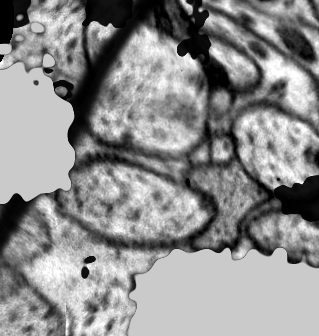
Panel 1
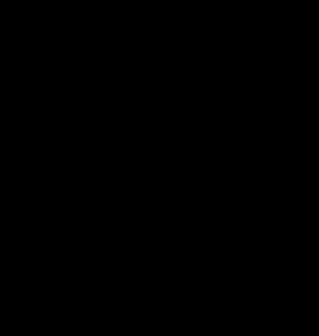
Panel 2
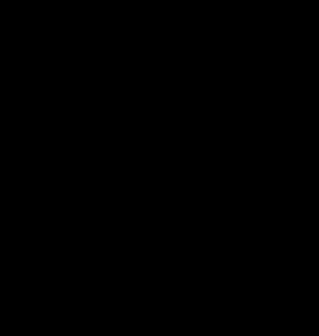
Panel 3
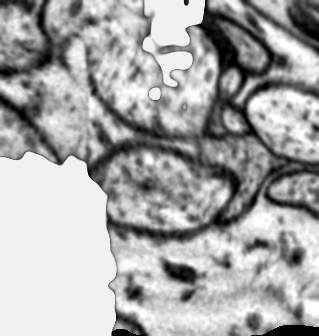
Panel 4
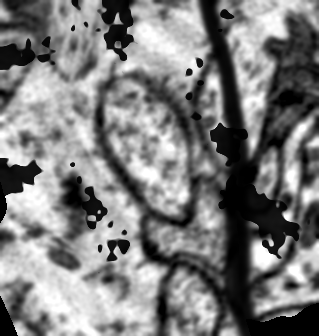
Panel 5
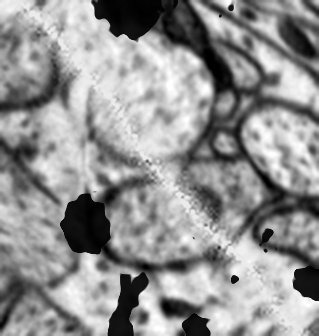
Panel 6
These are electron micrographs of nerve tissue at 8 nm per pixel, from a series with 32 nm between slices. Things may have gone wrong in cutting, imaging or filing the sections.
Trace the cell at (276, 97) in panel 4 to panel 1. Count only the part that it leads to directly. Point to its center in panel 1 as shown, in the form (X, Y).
(282, 152)

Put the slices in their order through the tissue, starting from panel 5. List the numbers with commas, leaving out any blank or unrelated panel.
5, 1, 6, 4

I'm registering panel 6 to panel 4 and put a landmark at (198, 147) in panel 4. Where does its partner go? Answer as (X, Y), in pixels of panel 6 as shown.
(179, 172)

